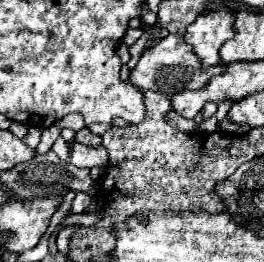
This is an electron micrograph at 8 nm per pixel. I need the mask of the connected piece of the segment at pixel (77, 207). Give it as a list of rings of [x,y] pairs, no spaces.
[[[84,192],[76,193],[68,214],[80,214],[85,212],[88,206],[90,205],[91,200],[91,196]]]

